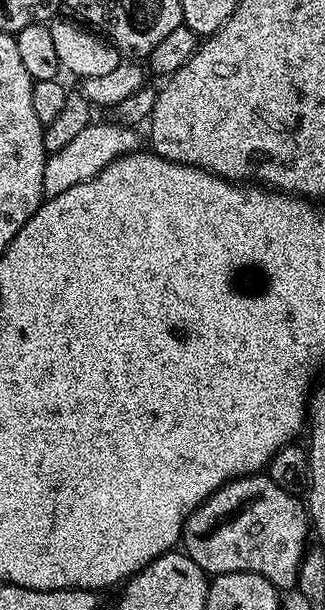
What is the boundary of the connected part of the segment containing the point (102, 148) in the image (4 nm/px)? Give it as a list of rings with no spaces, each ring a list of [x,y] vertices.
[[[115,122],[107,123],[88,124],[86,130],[81,130],[67,146],[62,146],[62,150],[51,153],[45,159],[42,174],[45,197],[57,196],[70,190],[70,186],[78,186],[94,178],[103,168],[110,166],[110,162],[114,162],[125,152],[135,152],[141,147],[139,131],[135,127],[125,127]]]

